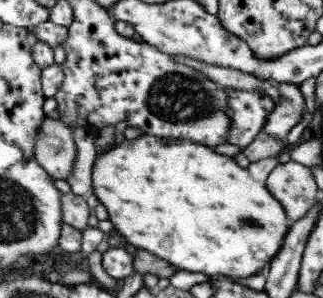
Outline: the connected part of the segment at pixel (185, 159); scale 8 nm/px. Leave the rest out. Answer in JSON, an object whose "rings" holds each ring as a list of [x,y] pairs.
{"rings":[[[139,134],[137,138],[114,142],[108,150],[99,152],[91,165],[91,193],[106,207],[108,221],[114,225],[115,231],[122,235],[121,240],[136,249],[146,249],[155,257],[168,261],[170,266],[189,273],[204,273],[208,277],[225,276],[228,278],[247,278],[259,273],[264,265],[268,265],[278,249],[282,249],[282,241],[290,225],[282,206],[265,188],[264,181],[256,181],[250,177],[247,168],[240,168],[231,156],[216,153],[213,148],[192,143],[190,140],[164,139],[156,136]]]}

